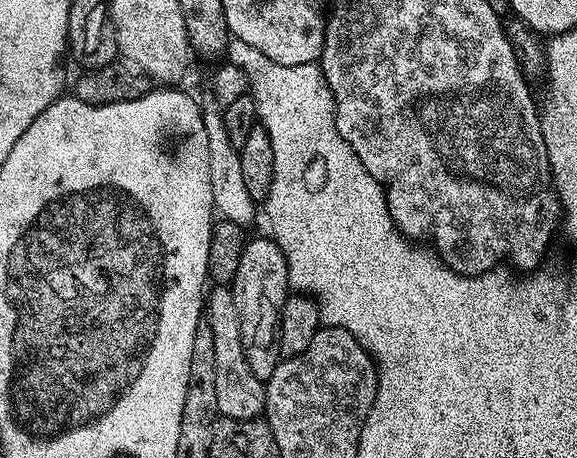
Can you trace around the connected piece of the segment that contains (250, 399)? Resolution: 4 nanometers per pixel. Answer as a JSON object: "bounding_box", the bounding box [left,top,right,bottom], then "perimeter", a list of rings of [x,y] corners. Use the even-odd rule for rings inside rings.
{"bounding_box":[205,285,267,419],"perimeter":[[[219,285],[216,291],[206,296],[205,321],[213,329],[213,357],[217,357],[217,405],[224,419],[257,419],[267,406],[267,388],[264,380],[258,379],[249,367],[243,347],[241,317],[237,309],[234,290]]]}

